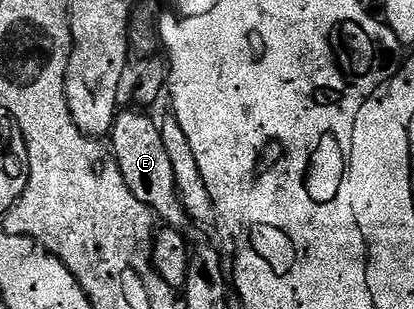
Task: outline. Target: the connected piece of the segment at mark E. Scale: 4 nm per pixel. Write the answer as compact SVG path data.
M123 109L116 114L109 136L110 154L121 169L121 177L125 177L125 185L129 185L129 193L133 193L133 197L137 197L141 205L148 207L155 214L156 220L174 227L176 231L186 232L187 223L189 224L187 207L179 194L173 161L169 161L169 149L163 140L160 124L155 124L147 116L149 114L142 110L132 110Z

